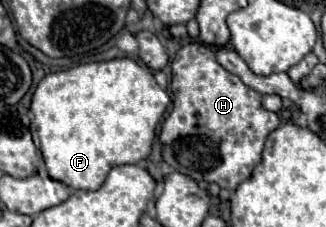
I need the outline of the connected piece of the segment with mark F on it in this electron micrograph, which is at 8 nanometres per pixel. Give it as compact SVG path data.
M128 57L86 63L66 71L48 73L38 83L28 110L31 120L29 129L30 132L36 131L35 139L44 155L48 175L52 179L62 181L72 189L96 191L104 183L112 167L126 163L140 163L148 159L156 135L156 125L164 115L168 103L170 103L168 93L160 89L160 85L156 83L154 75L146 65L140 65Z

